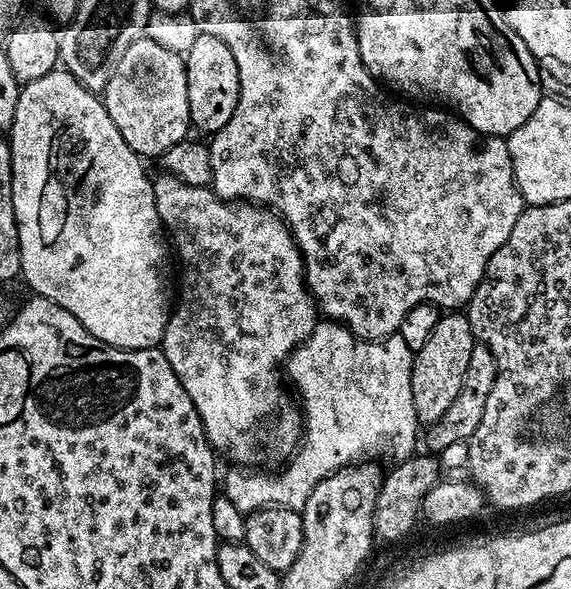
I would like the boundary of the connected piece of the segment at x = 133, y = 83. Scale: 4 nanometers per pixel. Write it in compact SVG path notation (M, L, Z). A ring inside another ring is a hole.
M138 38L123 50L111 78L107 82L103 93L103 103L107 114L111 114L111 122L123 134L127 146L135 150L138 156L164 157L165 151L175 146L190 135L189 111L187 110L187 70L185 69L185 56L179 52L169 52L159 46L154 40Z

